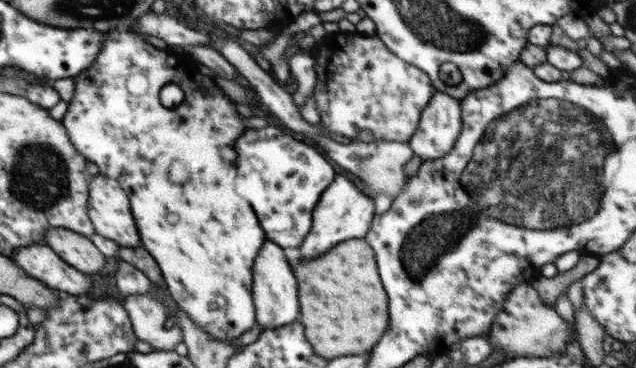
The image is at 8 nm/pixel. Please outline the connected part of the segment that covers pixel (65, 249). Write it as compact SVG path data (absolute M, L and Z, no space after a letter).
M52 228L45 235L48 244L68 265L93 276L100 275L106 256L94 246L89 236L69 229Z

